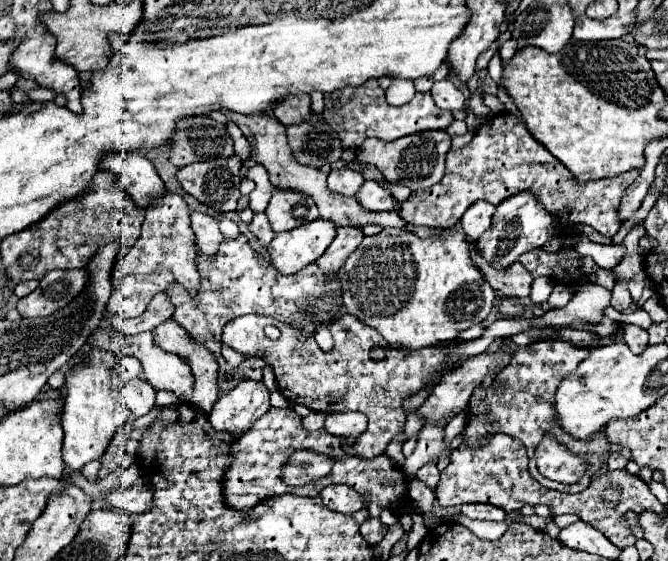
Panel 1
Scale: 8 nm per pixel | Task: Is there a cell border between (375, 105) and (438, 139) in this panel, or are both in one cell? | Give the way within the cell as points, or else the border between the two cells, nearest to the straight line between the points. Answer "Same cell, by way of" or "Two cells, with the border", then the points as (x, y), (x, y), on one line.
Two cells, with the border (357, 150), (368, 138), (393, 142), (398, 140), (398, 138), (426, 130), (446, 129)

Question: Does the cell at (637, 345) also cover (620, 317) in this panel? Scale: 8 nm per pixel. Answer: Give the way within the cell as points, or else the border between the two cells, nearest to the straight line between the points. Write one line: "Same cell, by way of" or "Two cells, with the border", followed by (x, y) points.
Two cells, with the border (621, 326), (634, 324), (635, 326), (640, 326), (641, 328), (647, 330)

